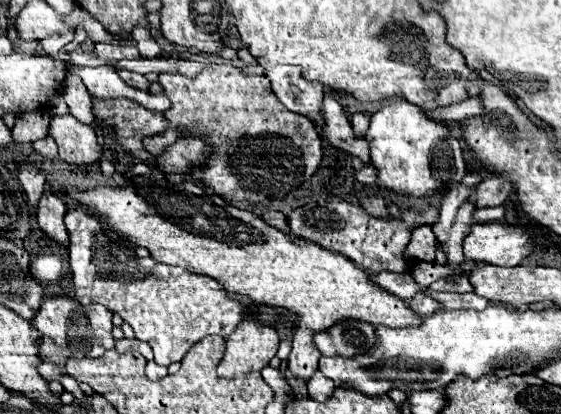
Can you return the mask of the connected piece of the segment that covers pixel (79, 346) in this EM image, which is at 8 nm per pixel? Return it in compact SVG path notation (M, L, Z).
M48 298L48 300L42 302L42 308L38 310L38 316L34 316L32 324L42 334L42 338L38 338L40 354L52 358L56 364L62 366L62 370L64 370L66 360L72 358L72 356L74 358L82 358L82 356L98 358L106 350L112 350L114 348L114 338L112 338L112 312L106 310L104 306L82 306L76 300L72 300L72 298Z

